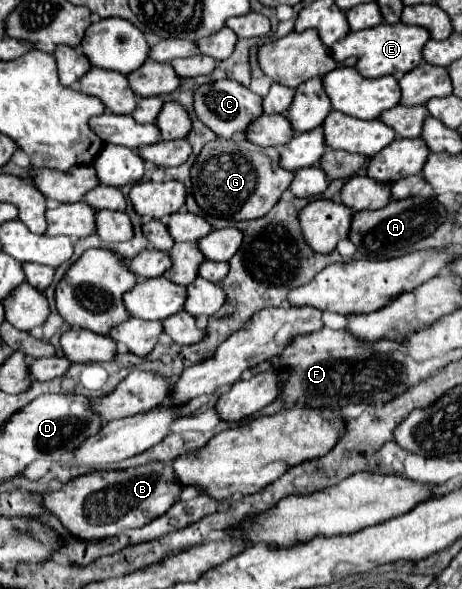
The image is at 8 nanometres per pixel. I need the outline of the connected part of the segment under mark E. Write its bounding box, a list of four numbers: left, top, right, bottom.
[330,21,430,79]

